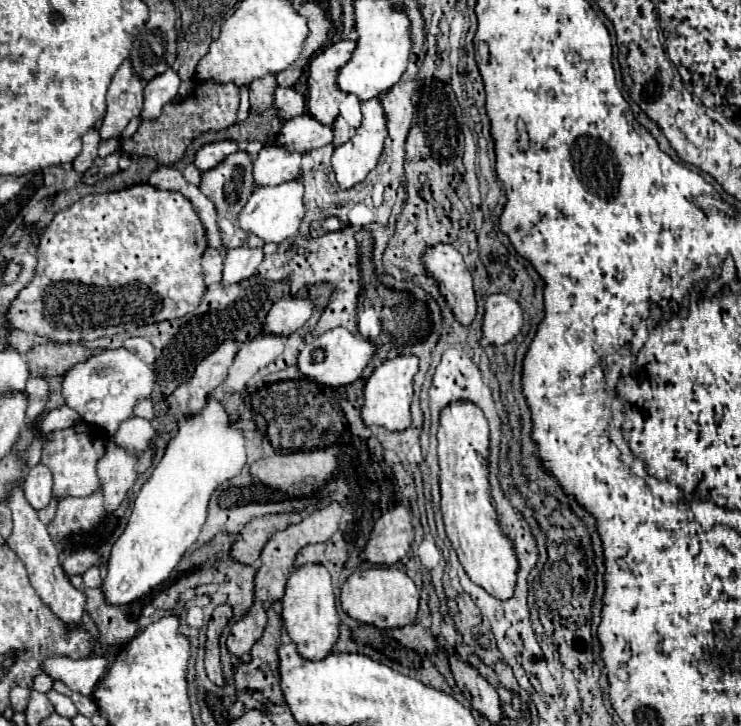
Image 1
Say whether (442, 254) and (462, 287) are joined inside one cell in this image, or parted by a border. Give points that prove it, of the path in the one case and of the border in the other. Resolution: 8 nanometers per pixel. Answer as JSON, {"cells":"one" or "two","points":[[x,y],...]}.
{"cells":"one","points":[[443,276]]}

